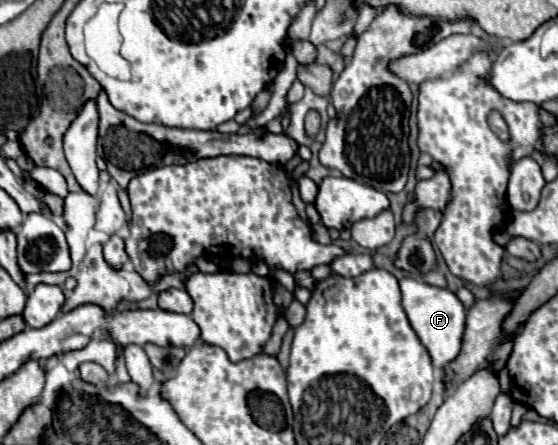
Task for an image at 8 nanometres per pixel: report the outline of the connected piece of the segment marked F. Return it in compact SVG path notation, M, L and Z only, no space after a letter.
M413 277L401 279L399 287L401 287L401 305L407 313L407 319L413 327L413 331L417 333L419 341L429 351L433 365L437 369L443 369L447 363L451 363L451 359L455 359L455 355L459 355L459 349L461 349L461 337L463 337L463 329L465 329L465 309L461 305L461 301L457 299L455 293L433 287L425 281L413 279Z

